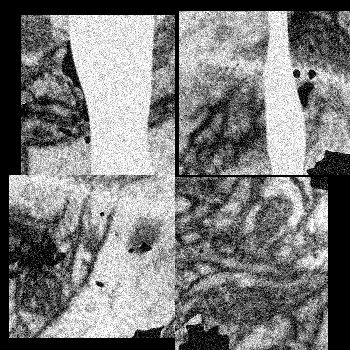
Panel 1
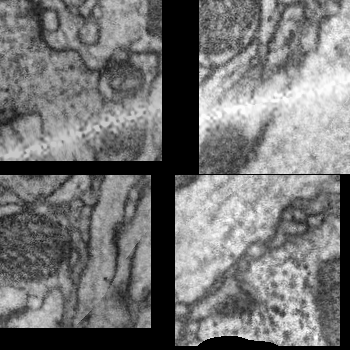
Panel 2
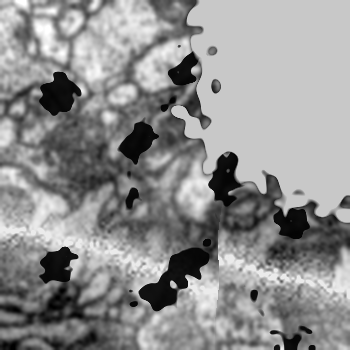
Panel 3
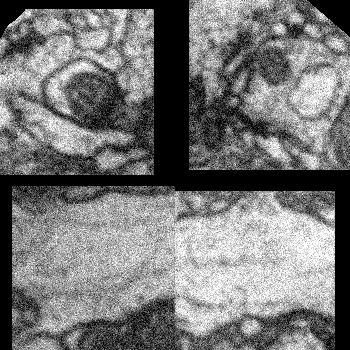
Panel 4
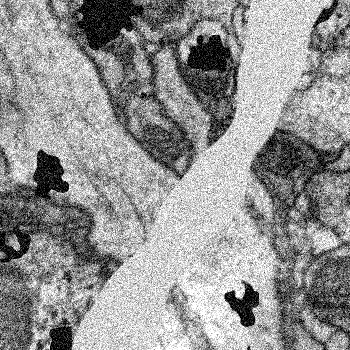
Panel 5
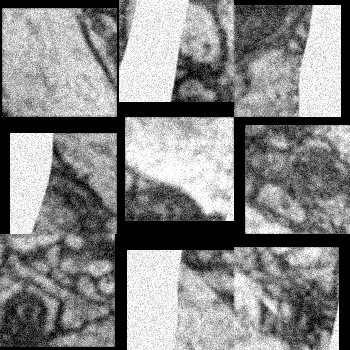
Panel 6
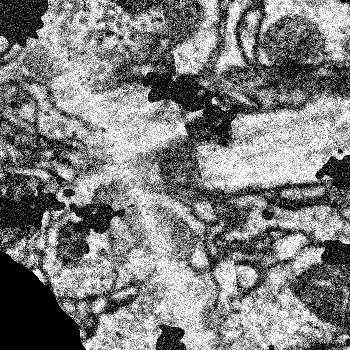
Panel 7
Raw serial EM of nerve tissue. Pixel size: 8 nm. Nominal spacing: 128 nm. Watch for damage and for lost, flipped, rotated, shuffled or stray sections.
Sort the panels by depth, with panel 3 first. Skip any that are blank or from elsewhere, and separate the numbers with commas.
3, 7, 2, 5, 4, 6, 1

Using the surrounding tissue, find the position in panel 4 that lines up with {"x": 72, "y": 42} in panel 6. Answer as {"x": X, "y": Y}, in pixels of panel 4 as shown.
{"x": 278, "y": 222}

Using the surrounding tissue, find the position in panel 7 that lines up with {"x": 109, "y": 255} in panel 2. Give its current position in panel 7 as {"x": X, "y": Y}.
{"x": 40, "y": 141}

